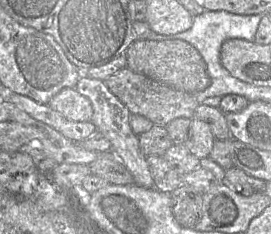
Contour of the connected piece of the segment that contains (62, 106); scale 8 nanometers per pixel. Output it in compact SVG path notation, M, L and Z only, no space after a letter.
M63 88L47 105L74 122L90 122L92 119L93 109L90 101L74 88Z

